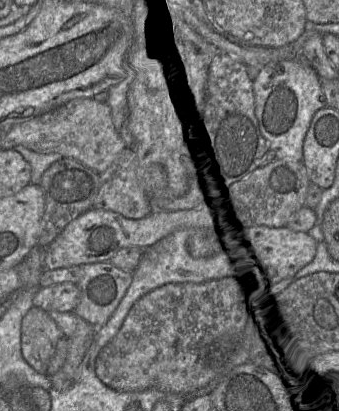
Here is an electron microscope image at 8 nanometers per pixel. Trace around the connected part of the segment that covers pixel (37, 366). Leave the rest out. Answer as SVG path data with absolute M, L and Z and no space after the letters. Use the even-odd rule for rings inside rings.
M32 307L21 322L21 351L26 362L41 374L47 373L57 342L64 334L48 312Z

